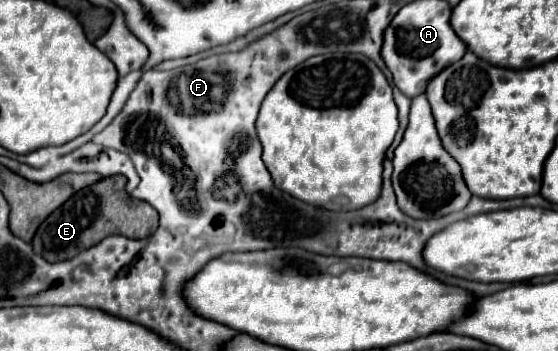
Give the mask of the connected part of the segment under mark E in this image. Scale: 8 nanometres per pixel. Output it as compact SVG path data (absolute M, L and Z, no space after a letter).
M114 175L74 193L38 227L32 241L34 253L42 255L46 261L62 261L78 255L82 249L100 243L106 235L118 233L132 239L152 235L158 229L158 215L154 215L154 209L150 211L150 205L146 201L132 199L126 193L124 185L126 179L122 175Z

